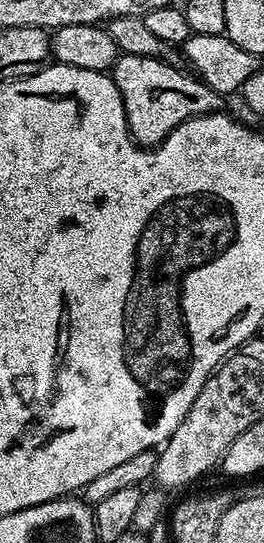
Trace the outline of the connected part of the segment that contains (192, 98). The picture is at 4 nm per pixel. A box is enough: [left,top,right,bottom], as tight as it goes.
[110,54,222,147]

